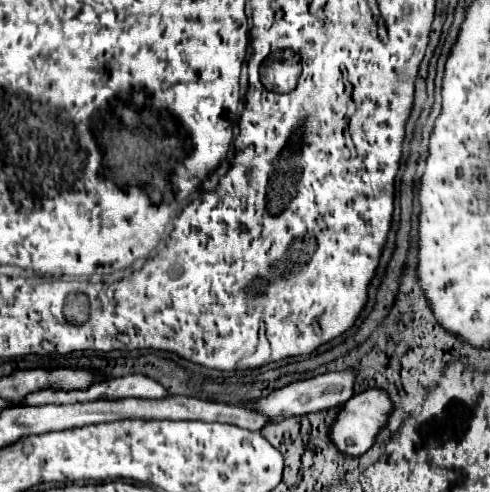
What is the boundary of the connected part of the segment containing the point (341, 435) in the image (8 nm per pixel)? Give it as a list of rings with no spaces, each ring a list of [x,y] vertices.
[[[372,388],[372,390],[366,390],[362,394],[354,394],[342,406],[342,416],[338,416],[338,420],[334,422],[330,438],[334,440],[334,444],[340,452],[360,456],[376,442],[376,436],[382,432],[382,428],[386,428],[390,412],[392,412],[392,400],[390,400],[386,390]]]

